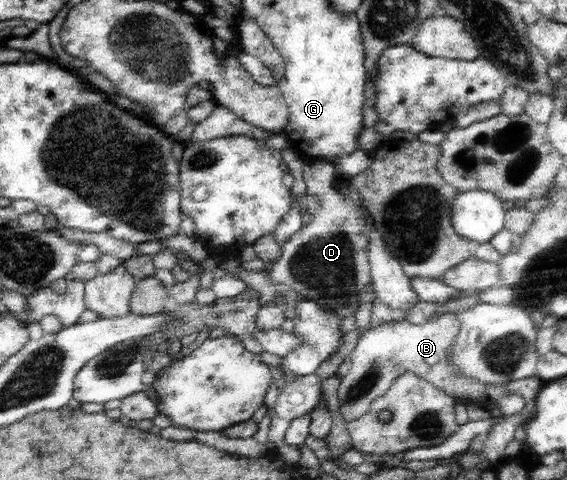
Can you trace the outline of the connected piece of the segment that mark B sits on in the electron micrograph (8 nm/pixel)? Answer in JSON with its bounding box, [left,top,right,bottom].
[338,312,525,422]

